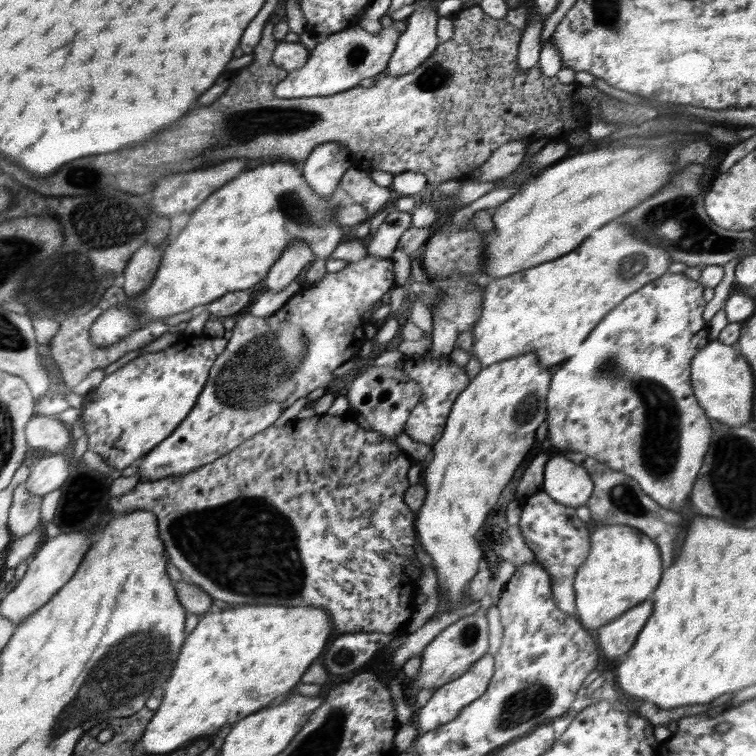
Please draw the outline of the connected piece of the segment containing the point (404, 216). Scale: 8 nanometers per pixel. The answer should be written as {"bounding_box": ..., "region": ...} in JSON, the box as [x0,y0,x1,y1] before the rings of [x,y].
{"bounding_box":[365,211,411,257],"region":[[[395,211],[388,213],[384,222],[374,234],[370,234],[365,243],[368,255],[390,257],[397,248],[402,233],[411,227],[411,213]]]}

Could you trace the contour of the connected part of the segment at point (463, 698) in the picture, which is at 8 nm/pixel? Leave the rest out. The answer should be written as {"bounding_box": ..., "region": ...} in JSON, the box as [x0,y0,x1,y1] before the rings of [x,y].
{"bounding_box":[417,652,494,734],"region":[[[488,652],[480,660],[476,660],[466,672],[462,673],[462,676],[438,687],[428,702],[423,707],[420,707],[420,711],[418,712],[417,730],[420,734],[430,732],[430,730],[434,730],[442,726],[442,724],[454,720],[462,708],[466,708],[468,704],[474,702],[474,700],[482,696],[483,692],[486,692],[493,674],[494,655],[492,656]]]}

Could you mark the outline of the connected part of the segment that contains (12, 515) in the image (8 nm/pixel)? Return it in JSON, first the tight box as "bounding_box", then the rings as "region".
{"bounding_box":[7,476,42,540],"region":[[[22,476],[12,491],[7,527],[14,540],[30,534],[40,522],[42,495],[34,495],[28,489],[26,477]]]}

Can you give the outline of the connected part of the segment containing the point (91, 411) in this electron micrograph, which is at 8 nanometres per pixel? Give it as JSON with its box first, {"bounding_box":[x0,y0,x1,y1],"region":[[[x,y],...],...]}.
{"bounding_box":[81,337,228,470],"region":[[[207,337],[206,342],[202,345],[186,340],[180,346],[173,346],[154,353],[141,353],[135,360],[104,377],[102,382],[83,399],[81,417],[84,422],[84,430],[88,435],[87,450],[100,454],[106,463],[114,467],[113,470],[126,469],[135,460],[145,456],[168,434],[172,434],[172,430],[194,408],[196,399],[208,380],[213,363],[217,356],[226,349],[227,343],[228,340],[225,340],[224,337]]]}

